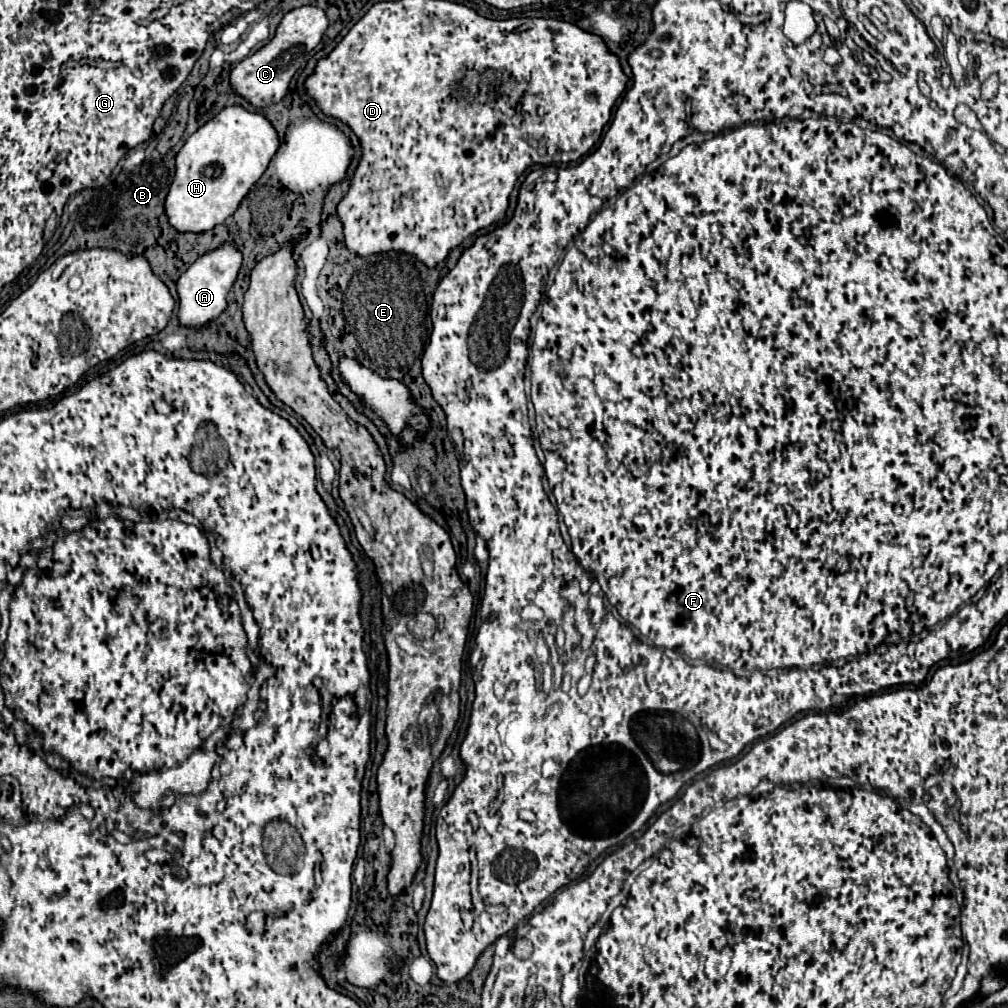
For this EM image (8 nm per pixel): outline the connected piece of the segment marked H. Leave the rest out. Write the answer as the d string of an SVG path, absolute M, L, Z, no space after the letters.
M227 106L215 114L207 124L203 124L195 134L187 138L183 148L177 152L175 180L169 188L165 200L165 212L173 228L179 232L205 232L217 224L223 224L251 190L255 180L259 180L279 150L279 136L273 124L259 112L249 112L243 106Z

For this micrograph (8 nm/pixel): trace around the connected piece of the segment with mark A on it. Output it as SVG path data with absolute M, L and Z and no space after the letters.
M225 242L217 246L215 250L199 256L177 280L177 292L179 292L179 322L183 326L195 326L201 328L213 318L217 318L227 308L227 296L229 290L239 274L243 262L243 254L233 244Z

